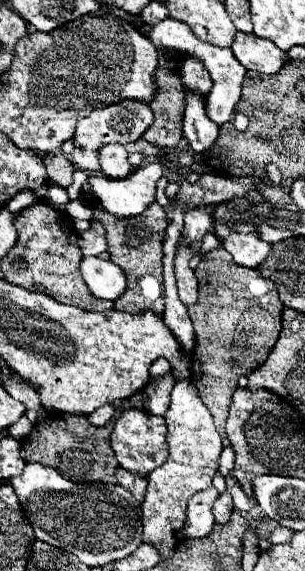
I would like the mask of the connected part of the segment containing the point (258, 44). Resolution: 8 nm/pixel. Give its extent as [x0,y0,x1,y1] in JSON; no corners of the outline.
[231,31,289,75]

